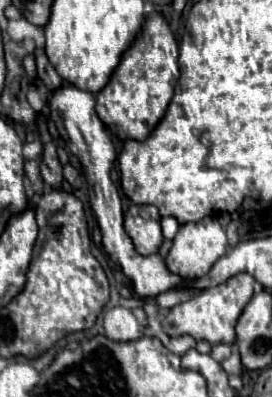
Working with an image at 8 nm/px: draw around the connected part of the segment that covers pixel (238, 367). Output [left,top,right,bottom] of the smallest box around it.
[221,346,243,376]

